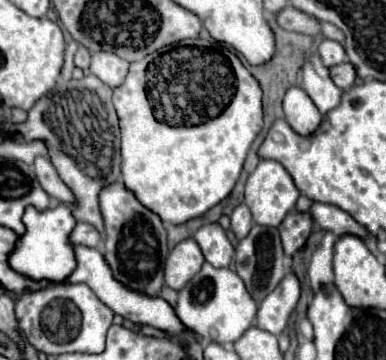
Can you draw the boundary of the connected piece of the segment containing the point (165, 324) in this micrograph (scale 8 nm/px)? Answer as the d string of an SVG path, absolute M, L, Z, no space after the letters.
M77 246L75 256L77 256L77 268L67 282L85 282L99 296L99 300L103 304L107 304L115 314L123 316L125 320L131 320L135 324L149 324L153 328L159 328L159 330L165 330L165 332L177 334L177 336L181 336L185 332L185 326L179 322L173 308L161 296L159 298L149 298L149 296L143 296L143 294L133 292L133 290L125 288L123 284L119 284L113 278L111 270L109 270L109 266L107 266L107 262L105 262L105 258L99 250L87 248L87 246Z

